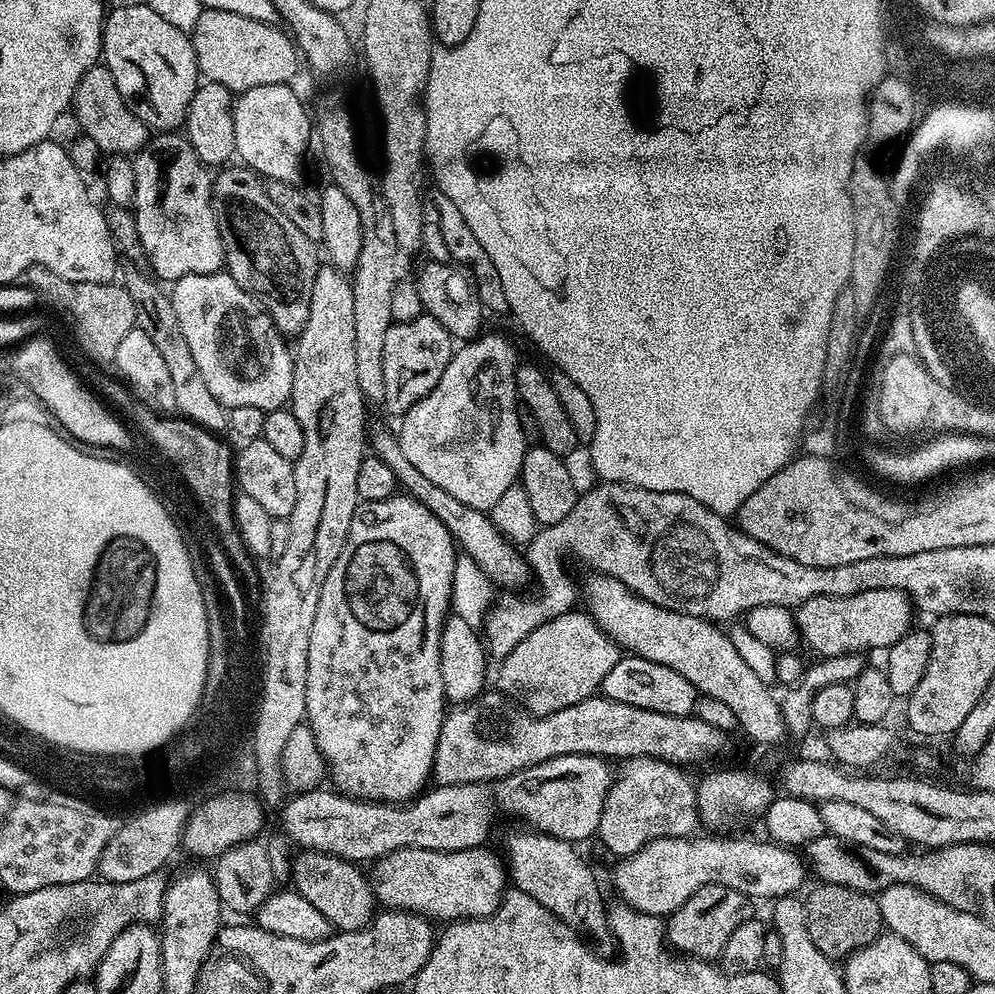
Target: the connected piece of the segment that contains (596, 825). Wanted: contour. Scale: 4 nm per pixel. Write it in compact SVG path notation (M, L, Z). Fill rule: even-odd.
M578 754L538 762L538 766L530 766L499 781L500 804L518 819L525 820L528 826L534 826L537 832L573 842L588 840L591 836L593 839L600 831L602 810L614 779L608 764L605 757Z

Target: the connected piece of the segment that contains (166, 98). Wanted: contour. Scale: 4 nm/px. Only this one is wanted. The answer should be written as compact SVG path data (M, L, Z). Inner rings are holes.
M147 2L124 4L105 15L102 63L114 74L126 106L149 129L176 130L183 125L202 80L189 33L170 26Z

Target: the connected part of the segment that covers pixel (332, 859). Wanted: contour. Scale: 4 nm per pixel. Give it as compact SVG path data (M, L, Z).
M297 851L292 864L291 887L318 906L319 912L331 922L333 929L341 932L358 931L372 923L378 912L378 901L372 895L369 877L359 872L357 865L330 852Z

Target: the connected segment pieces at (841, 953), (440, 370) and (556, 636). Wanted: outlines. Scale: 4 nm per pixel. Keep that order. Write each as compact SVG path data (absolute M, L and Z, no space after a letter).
M837 884L815 885L809 896L803 897L806 910L806 930L810 930L810 938L814 946L826 954L833 962L843 961L860 948L865 948L882 935L884 919L880 913L880 901L873 893L859 892Z
M419 314L413 320L393 322L390 330L386 330L386 346L382 349L382 374L386 374L385 409L403 417L419 400L426 398L434 386L438 386L438 378L448 371L448 363L454 351L452 335L435 318L427 314Z
M573 610L562 614L558 618L554 618L550 622L546 622L542 626L538 626L534 630L530 630L530 634L526 634L526 638L522 638L522 642L518 642L518 646L514 646L514 650L510 650L510 654L506 654L504 660L499 661L497 670L494 672L494 680L496 676L495 687L499 691L503 692L504 695L512 697L521 708L527 708L529 712L534 713L535 716L545 716L546 714L554 714L558 710L566 710L566 706L574 706L578 702L582 702L586 698L597 695L600 692L600 683L606 678L606 674L610 674L610 670L614 665L619 662L622 655L622 649L615 643L610 637L604 633L593 618L587 611Z

